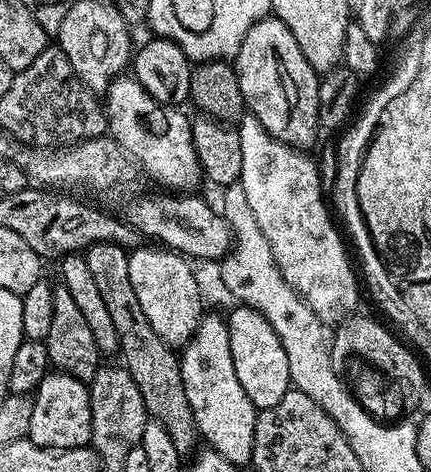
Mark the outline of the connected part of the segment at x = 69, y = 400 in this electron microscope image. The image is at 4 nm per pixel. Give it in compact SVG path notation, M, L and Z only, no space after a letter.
M61 373L47 374L39 381L32 395L30 405L30 433L31 443L52 449L72 449L84 447L90 443L90 422L92 409L90 408L90 388L76 377Z

